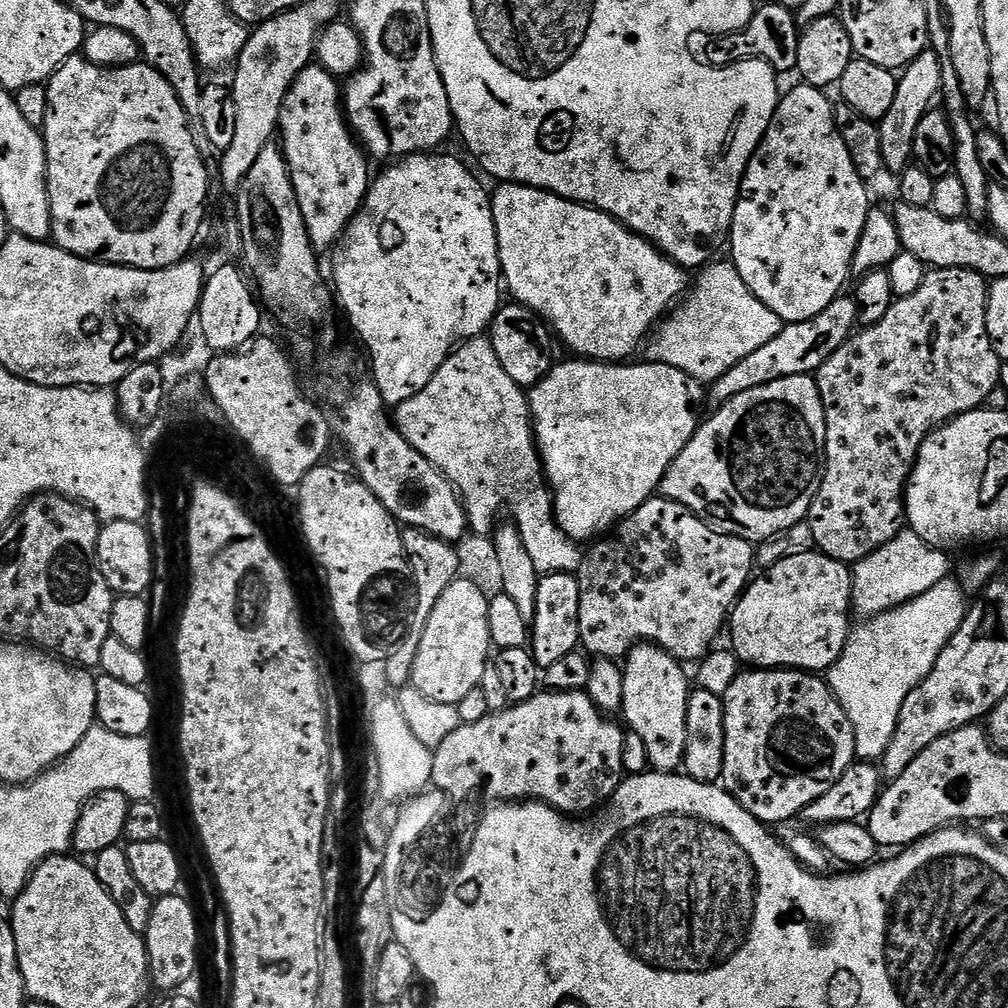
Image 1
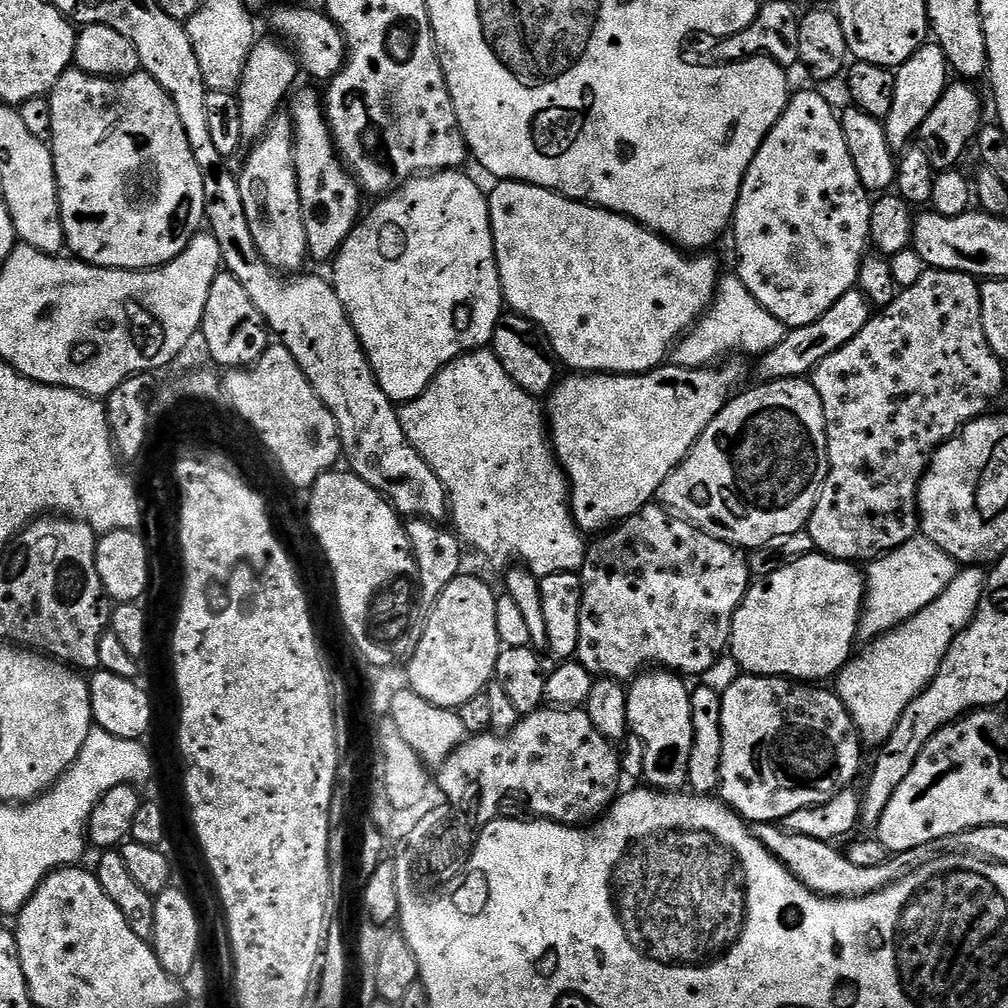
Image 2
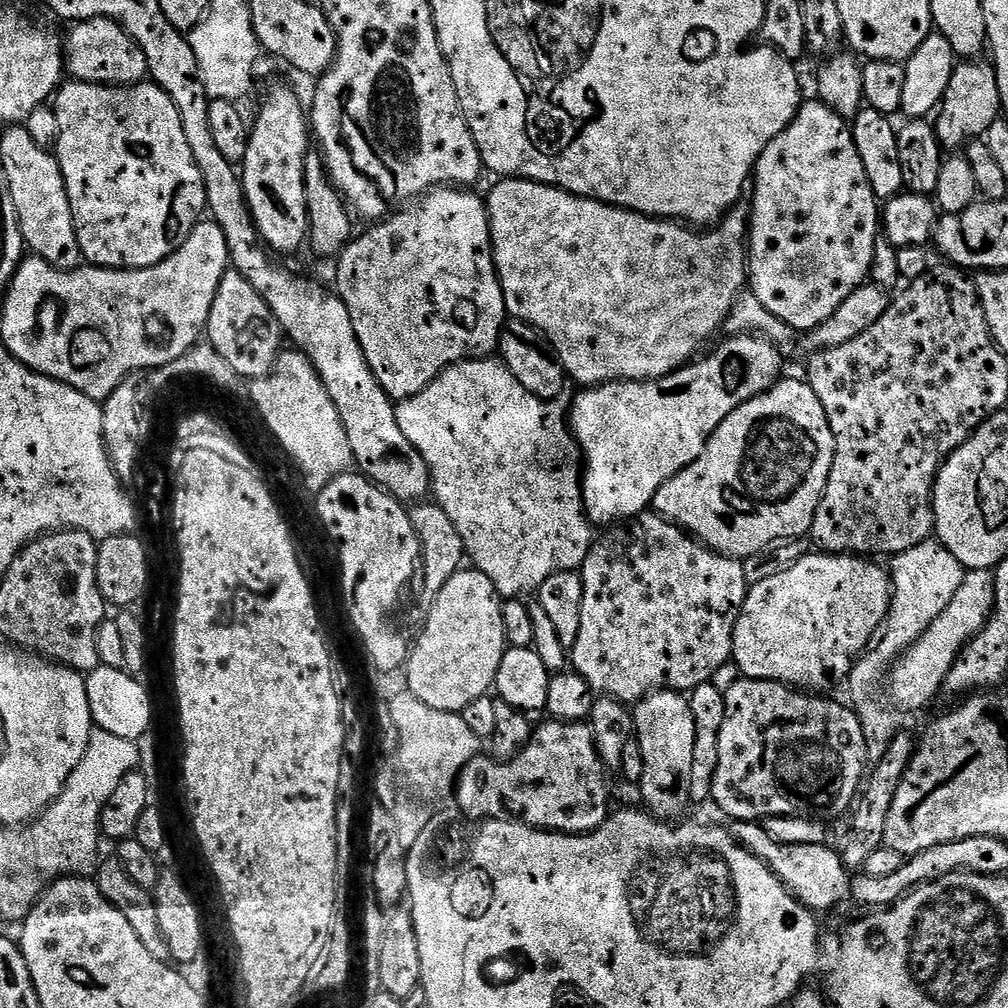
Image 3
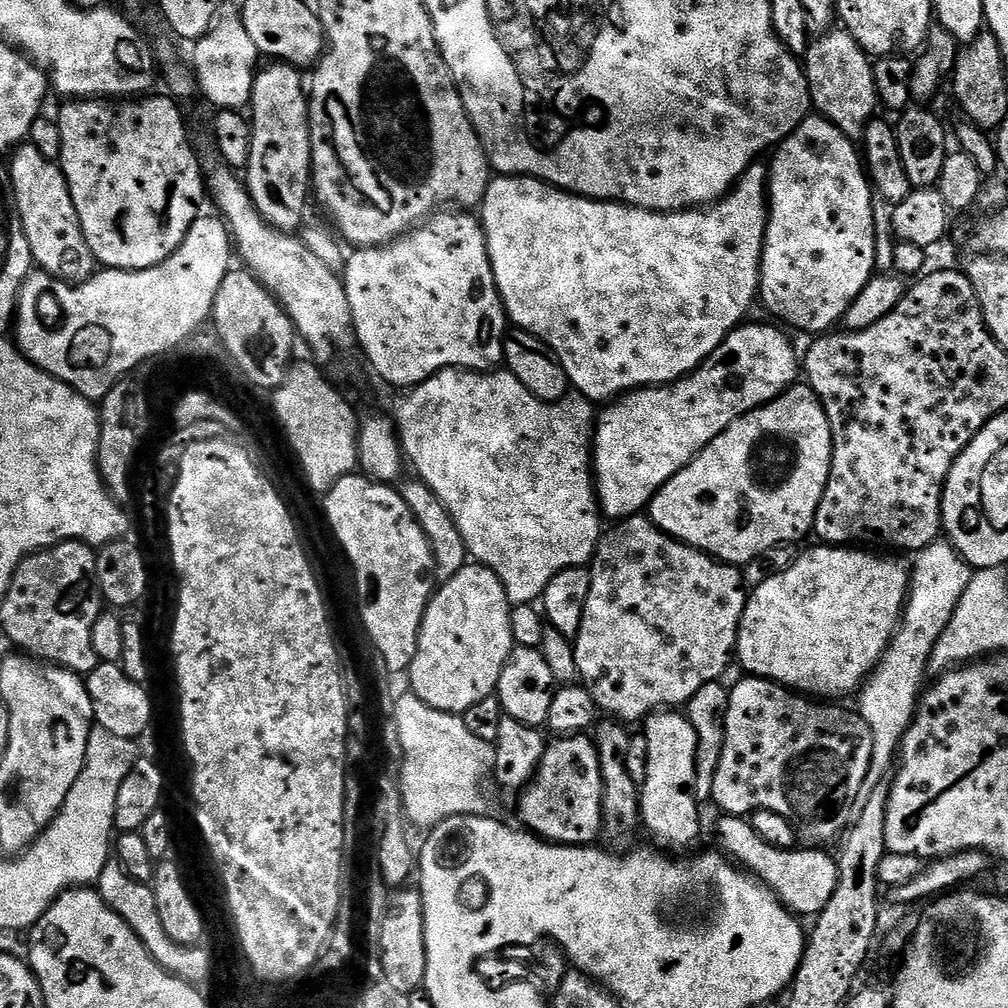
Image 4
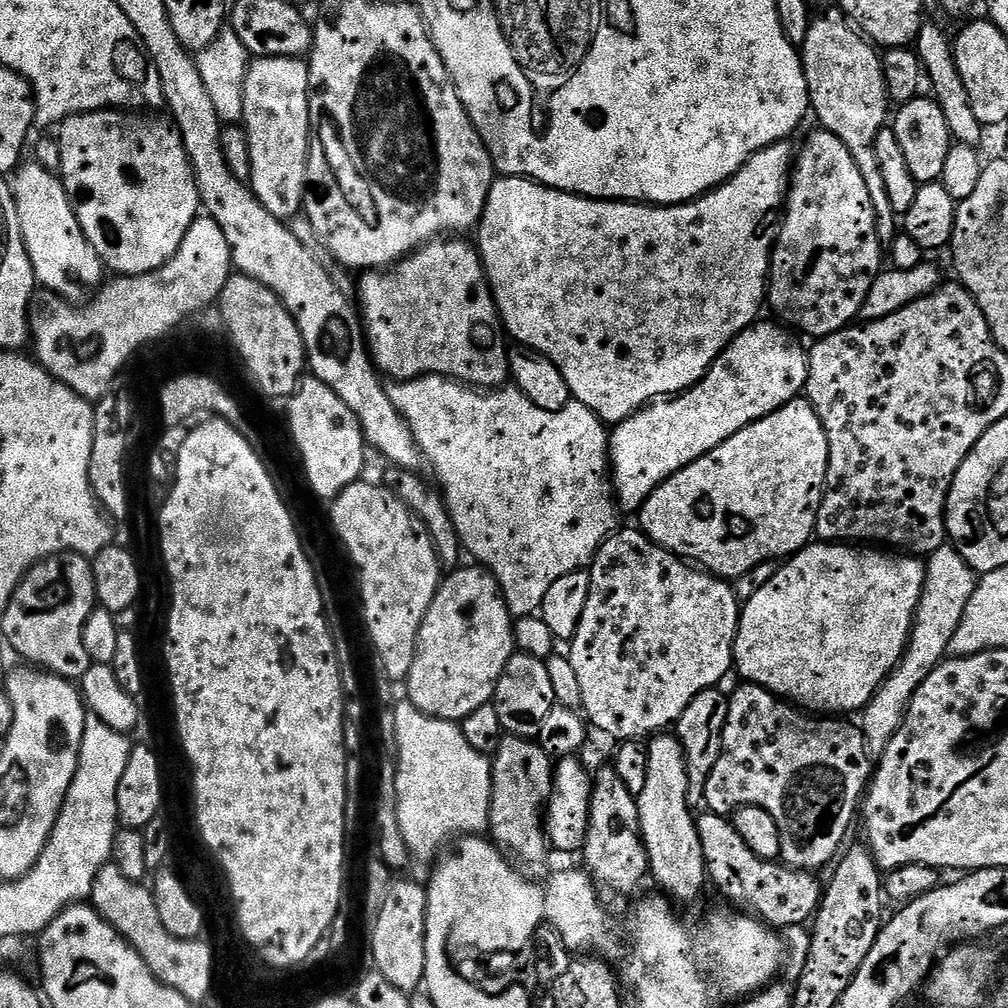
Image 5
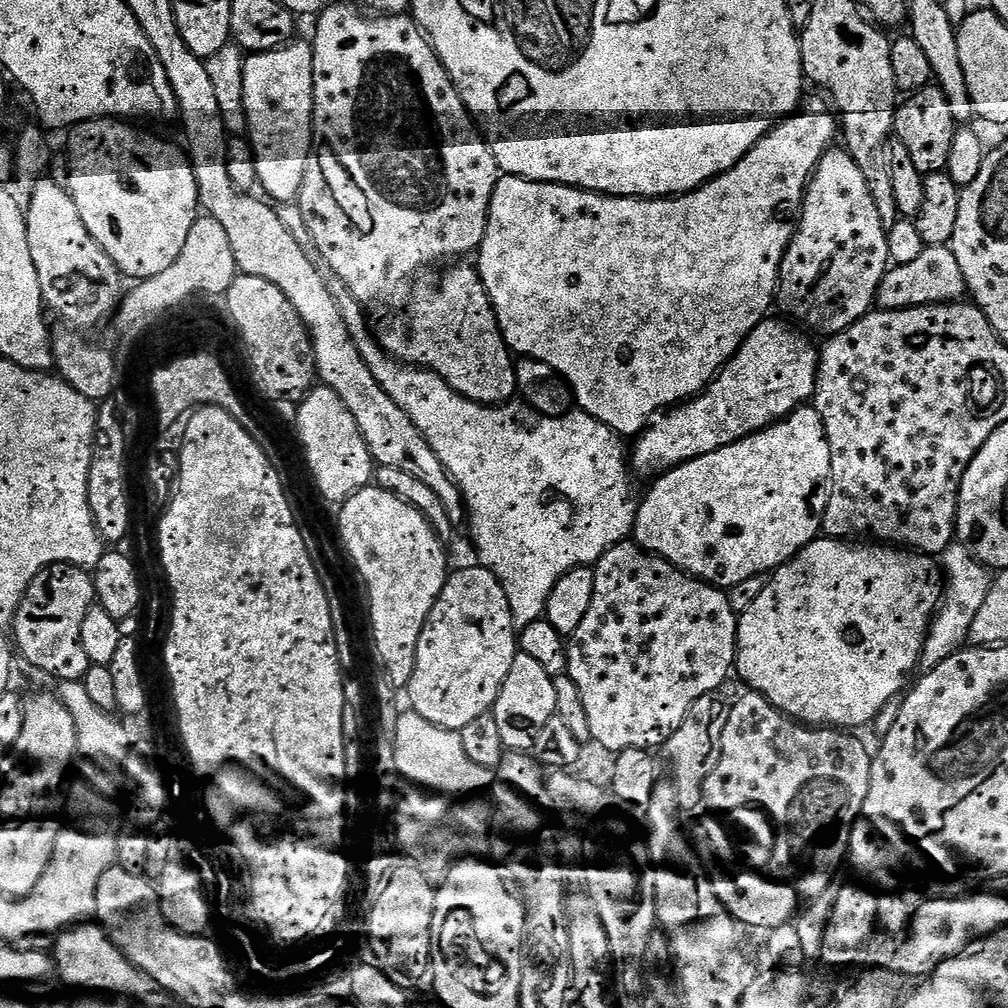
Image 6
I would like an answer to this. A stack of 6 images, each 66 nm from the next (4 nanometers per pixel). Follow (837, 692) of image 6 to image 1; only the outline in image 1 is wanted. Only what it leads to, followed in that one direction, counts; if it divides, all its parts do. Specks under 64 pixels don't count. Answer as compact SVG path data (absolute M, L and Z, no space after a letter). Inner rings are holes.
M819 550L811 551L782 557L761 576L759 573L744 589L736 607L730 613L730 648L736 653L737 661L744 663L745 660L748 663L745 665L753 669L794 668L813 674L827 673L834 666L834 662L838 662L850 635L848 612L850 616L852 568L840 560L825 556Z

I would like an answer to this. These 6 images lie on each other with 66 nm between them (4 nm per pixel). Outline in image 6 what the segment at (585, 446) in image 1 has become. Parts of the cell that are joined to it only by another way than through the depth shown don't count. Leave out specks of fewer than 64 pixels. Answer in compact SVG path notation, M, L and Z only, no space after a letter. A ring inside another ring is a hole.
M766 318L754 330L750 330L742 346L736 351L719 374L710 381L707 388L691 400L665 411L659 418L653 419L649 427L635 437L630 448L630 468L633 473L655 477L669 468L676 468L688 460L702 454L710 454L722 446L730 446L755 432L761 432L770 424L776 424L789 416L795 408L807 405L813 399L816 390L816 365L818 363L817 345L812 345L799 327L783 319Z

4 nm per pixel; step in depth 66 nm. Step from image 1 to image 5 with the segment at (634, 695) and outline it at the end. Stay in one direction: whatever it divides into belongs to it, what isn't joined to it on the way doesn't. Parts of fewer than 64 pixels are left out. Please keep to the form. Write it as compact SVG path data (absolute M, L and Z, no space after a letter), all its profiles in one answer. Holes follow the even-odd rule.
M657 734L647 741L650 766L646 770L646 786L642 794L636 797L638 802L638 818L642 826L642 838L648 851L651 879L661 884L663 891L673 901L681 900L684 904L692 904L704 892L706 885L706 865L702 838L696 829L697 817L692 816L693 805L688 802L688 762L684 757L684 747L672 734Z

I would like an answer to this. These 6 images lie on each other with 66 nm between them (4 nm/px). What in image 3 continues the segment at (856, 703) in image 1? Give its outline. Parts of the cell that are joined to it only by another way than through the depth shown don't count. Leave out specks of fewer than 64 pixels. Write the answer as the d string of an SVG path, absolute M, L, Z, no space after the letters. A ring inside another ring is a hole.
M987 568L969 571L964 577L962 586L958 586L958 594L954 594L950 606L946 606L946 610L942 610L942 614L934 618L934 622L924 631L922 638L915 640L904 655L892 665L890 684L892 680L893 702L891 703L897 709L905 708L908 712L916 712L919 708L926 707L936 695L941 695L946 674L950 674L958 654L983 630L992 612L994 602L992 577L993 573Z

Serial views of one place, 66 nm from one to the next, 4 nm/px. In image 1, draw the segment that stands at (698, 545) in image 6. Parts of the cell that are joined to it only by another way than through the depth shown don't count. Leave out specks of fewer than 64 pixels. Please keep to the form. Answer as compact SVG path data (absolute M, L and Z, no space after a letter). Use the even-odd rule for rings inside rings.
M812 376L778 378L730 398L715 411L697 428L694 438L686 442L682 454L674 458L662 478L659 495L686 506L706 526L743 540L772 540L790 531L795 524L803 525L824 481L826 414L815 379Z

